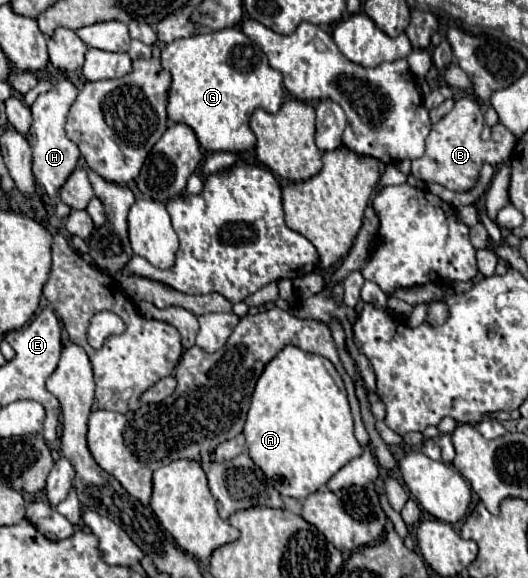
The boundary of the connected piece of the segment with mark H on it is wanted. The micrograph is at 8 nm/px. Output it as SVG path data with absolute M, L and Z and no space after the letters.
M60 80L54 84L54 88L50 92L40 94L30 108L32 116L34 116L34 124L28 134L28 142L30 142L32 154L34 154L32 170L34 170L36 188L38 188L36 192L46 204L56 204L56 190L64 184L64 178L68 178L68 174L72 174L72 170L78 166L78 160L80 160L78 146L74 142L70 142L64 132L66 116L68 116L70 106L74 104L76 96L78 96L76 84L72 84L70 80Z

